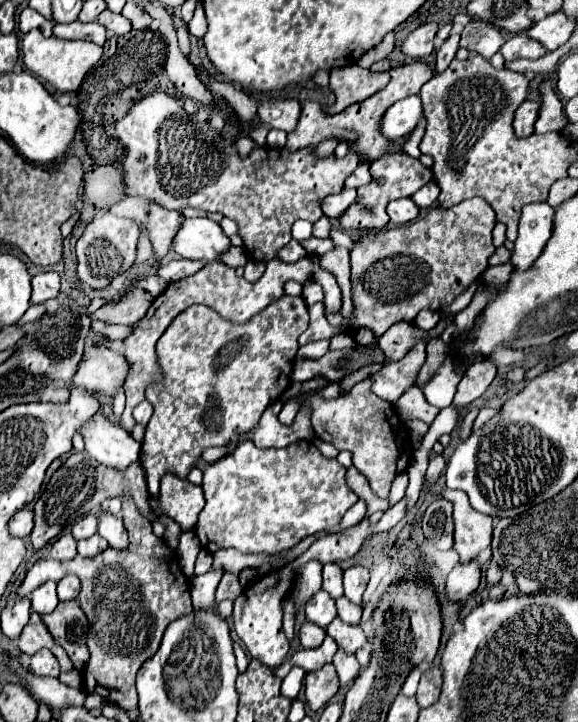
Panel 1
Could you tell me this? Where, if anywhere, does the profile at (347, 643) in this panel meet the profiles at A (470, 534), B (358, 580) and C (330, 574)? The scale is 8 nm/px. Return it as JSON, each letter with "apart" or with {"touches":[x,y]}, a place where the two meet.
{"A":"apart","B":"apart","C":"apart"}

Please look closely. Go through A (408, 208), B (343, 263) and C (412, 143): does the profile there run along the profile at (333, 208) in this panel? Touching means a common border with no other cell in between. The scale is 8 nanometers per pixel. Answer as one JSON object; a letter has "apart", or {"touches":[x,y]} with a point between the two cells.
{"A":"apart","B":"apart","C":"apart"}

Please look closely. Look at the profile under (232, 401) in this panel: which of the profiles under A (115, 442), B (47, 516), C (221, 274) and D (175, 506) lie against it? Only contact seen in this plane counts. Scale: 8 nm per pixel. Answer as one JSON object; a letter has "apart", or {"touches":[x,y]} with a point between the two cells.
{"A":{"touches":[139,451]},"B":{"touches":[145,477]},"C":{"touches":[216,313]},"D":{"touches":[160,482]}}

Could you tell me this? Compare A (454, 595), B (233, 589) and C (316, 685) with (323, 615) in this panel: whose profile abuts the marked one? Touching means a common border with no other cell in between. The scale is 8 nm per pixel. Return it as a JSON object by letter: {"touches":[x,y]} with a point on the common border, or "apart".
{"A":"apart","B":"apart","C":"apart"}

